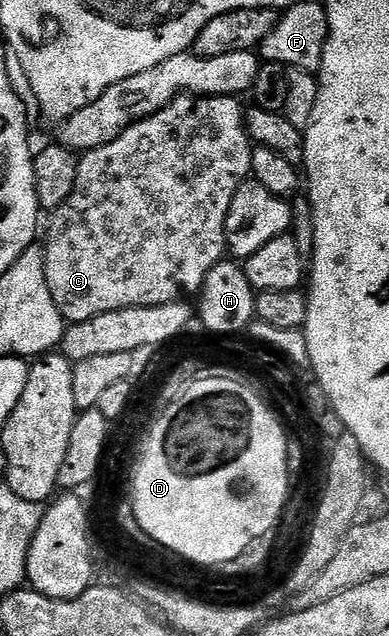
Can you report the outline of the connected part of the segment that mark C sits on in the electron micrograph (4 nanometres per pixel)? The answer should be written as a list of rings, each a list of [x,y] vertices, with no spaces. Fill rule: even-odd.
[[[181,95],[152,118],[133,123],[127,131],[120,133],[120,137],[116,137],[116,141],[85,152],[79,158],[76,185],[72,193],[68,193],[64,205],[60,205],[49,216],[50,228],[46,231],[46,243],[44,242],[44,273],[48,277],[48,289],[52,289],[52,301],[56,301],[56,309],[60,309],[67,324],[88,321],[92,317],[100,317],[100,313],[112,313],[112,309],[155,307],[173,303],[181,300],[183,296],[194,297],[201,292],[210,270],[217,263],[223,262],[227,254],[226,218],[232,205],[232,197],[236,197],[236,189],[252,175],[250,166],[254,147],[250,142],[249,133],[246,132],[243,104],[238,103],[241,102],[229,95]]]

